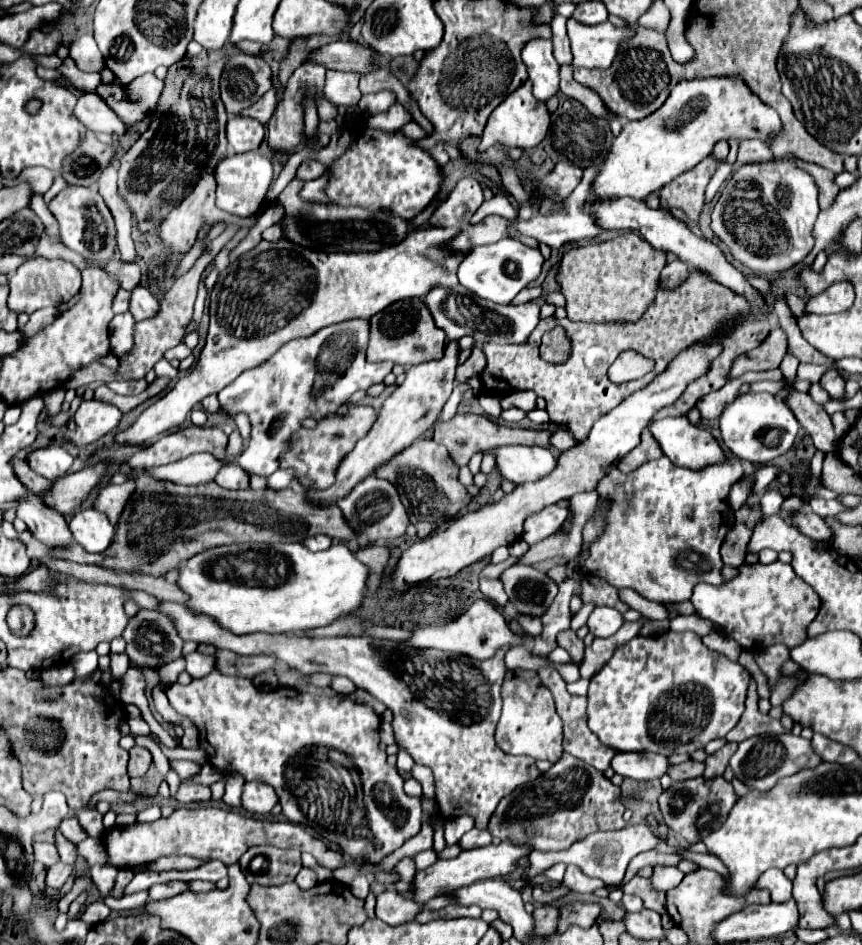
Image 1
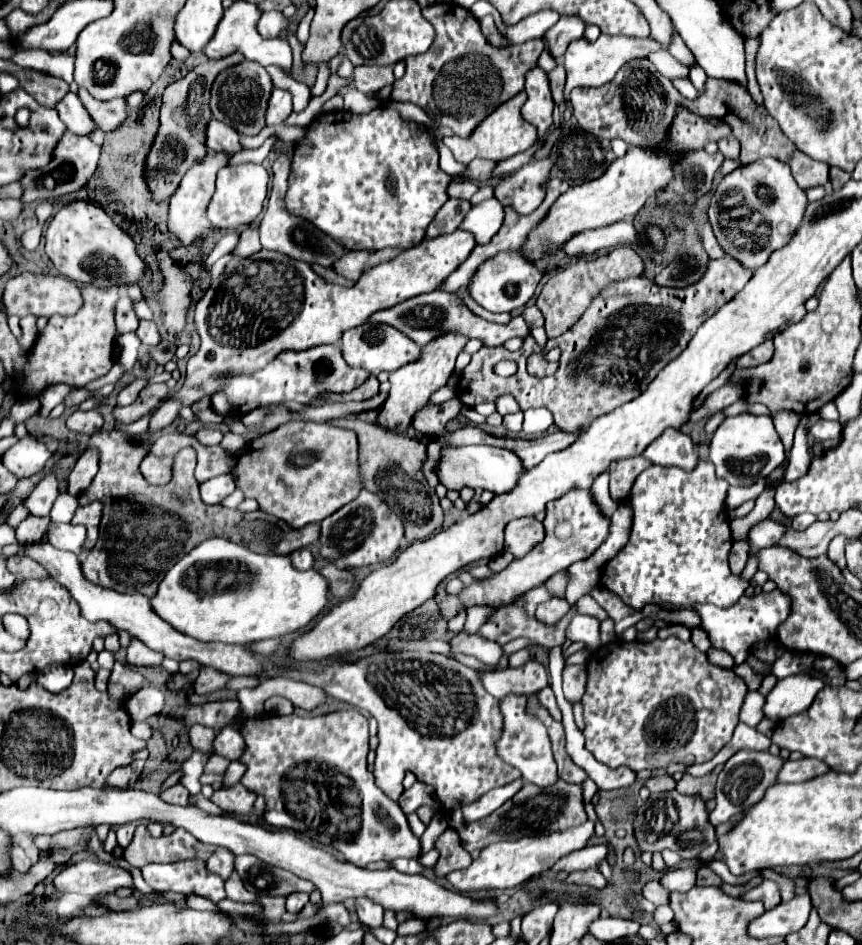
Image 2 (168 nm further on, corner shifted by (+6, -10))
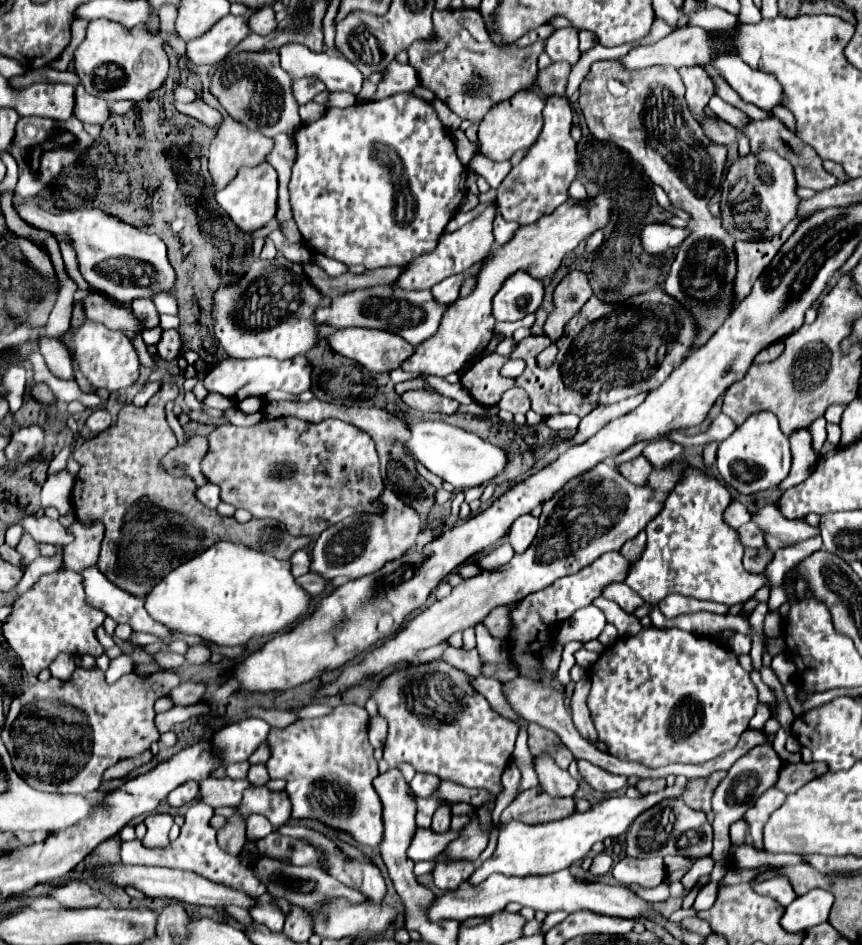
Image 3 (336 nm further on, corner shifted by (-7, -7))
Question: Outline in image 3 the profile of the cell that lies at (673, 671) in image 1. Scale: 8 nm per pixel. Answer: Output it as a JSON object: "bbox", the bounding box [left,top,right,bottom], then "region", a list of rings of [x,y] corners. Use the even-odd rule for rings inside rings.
{"bbox":[588,628,758,768],"region":[[[644,628],[636,636],[624,636],[610,646],[590,670],[592,690],[588,708],[606,750],[628,762],[638,762],[648,768],[660,768],[674,762],[704,764],[726,750],[732,750],[740,734],[748,728],[758,704],[758,690],[750,674],[740,666],[734,652],[714,638],[696,636],[678,628],[658,630]]]}

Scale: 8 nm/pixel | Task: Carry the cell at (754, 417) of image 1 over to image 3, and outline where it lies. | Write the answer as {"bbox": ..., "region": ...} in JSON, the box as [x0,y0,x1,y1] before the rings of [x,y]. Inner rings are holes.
{"bbox":[718,412,792,494],"region":[[[756,412],[742,426],[738,426],[718,448],[718,472],[720,478],[742,494],[756,494],[760,490],[776,488],[790,472],[792,454],[784,432],[772,412]]]}

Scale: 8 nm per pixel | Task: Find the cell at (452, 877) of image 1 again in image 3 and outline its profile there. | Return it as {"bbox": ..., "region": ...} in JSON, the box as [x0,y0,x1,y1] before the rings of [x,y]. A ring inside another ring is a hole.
{"bbox":[468,786,682,884],"region":[[[670,786],[662,792],[648,794],[638,800],[630,800],[628,796],[606,798],[604,802],[594,804],[588,812],[576,812],[564,820],[556,820],[556,822],[548,822],[548,824],[528,826],[522,822],[510,822],[500,830],[498,846],[496,846],[494,854],[486,862],[482,862],[482,866],[478,866],[474,870],[474,874],[468,878],[468,882],[480,884],[494,872],[500,872],[506,876],[528,876],[528,874],[550,874],[550,872],[564,870],[572,862],[582,860],[596,842],[600,842],[608,836],[610,838],[622,836],[626,832],[626,828],[632,824],[632,820],[638,814],[642,814],[644,810],[648,810],[650,806],[658,804],[664,798],[678,798],[678,796],[682,796],[682,788]]]}

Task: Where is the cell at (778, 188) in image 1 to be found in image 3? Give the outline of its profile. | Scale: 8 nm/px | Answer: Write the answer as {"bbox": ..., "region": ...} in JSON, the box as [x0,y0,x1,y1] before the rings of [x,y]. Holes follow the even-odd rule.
{"bbox":[722,150,800,240],"region":[[[762,150],[760,154],[748,154],[738,158],[724,182],[722,182],[722,224],[732,240],[766,240],[778,236],[782,228],[796,218],[796,208],[800,206],[796,176],[792,164],[772,150]]]}

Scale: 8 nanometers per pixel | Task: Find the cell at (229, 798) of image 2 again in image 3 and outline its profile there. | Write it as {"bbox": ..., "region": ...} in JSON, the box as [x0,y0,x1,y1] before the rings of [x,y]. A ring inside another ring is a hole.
{"bbox":[200,778,252,806],"region":[[[206,778],[200,782],[202,798],[212,806],[238,806],[242,794],[252,784],[248,780],[232,780],[232,778]]]}

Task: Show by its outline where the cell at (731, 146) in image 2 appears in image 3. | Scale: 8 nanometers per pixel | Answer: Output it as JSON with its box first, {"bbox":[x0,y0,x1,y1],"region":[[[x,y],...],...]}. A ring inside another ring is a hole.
{"bbox":[704,118,738,146],"region":[[[706,118],[704,132],[708,138],[712,138],[712,142],[722,144],[722,146],[730,146],[738,140],[738,130],[728,122],[718,122],[718,120]]]}

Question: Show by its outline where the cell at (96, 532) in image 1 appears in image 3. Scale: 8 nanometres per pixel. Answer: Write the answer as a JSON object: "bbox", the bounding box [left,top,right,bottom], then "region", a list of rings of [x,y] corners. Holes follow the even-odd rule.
{"bbox":[22,516,72,546],"region":[[[26,516],[22,520],[22,528],[32,534],[36,542],[50,542],[54,546],[64,546],[72,542],[72,534],[60,520],[50,520],[46,516]]]}

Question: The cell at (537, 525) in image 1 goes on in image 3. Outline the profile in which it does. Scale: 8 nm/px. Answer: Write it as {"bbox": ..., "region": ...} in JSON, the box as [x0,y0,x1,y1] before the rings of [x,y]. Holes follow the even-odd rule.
{"bbox":[508,514,538,554],"region":[[[532,514],[520,516],[516,520],[516,524],[512,524],[512,528],[510,528],[508,542],[512,544],[516,554],[522,554],[522,552],[528,550],[528,546],[536,538],[536,532],[538,532],[538,518],[532,516]]]}

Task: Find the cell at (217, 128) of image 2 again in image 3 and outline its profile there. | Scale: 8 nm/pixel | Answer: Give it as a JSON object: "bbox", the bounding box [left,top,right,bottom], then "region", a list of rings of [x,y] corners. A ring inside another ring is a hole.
{"bbox":[176,100,224,130],"region":[[[196,100],[196,102],[192,102],[192,104],[178,104],[178,102],[176,102],[176,108],[178,108],[180,112],[184,112],[186,116],[192,116],[192,118],[200,120],[202,124],[206,124],[206,126],[210,126],[210,128],[214,128],[214,130],[216,130],[216,128],[222,124],[222,120],[224,120],[224,116],[222,116],[220,110],[208,106],[208,104],[202,102],[202,100]]]}

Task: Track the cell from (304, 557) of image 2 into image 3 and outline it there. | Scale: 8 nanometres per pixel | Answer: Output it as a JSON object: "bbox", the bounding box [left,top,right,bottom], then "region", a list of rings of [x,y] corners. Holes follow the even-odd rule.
{"bbox":[290,550,310,576],"region":[[[306,550],[294,552],[294,556],[290,558],[290,562],[292,562],[294,576],[302,576],[302,574],[310,572],[310,554]]]}

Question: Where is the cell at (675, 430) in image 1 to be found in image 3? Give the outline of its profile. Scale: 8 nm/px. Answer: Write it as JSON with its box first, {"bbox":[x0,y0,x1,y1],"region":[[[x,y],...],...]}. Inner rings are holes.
{"bbox":[642,438,684,468],"region":[[[660,438],[660,440],[650,442],[642,454],[650,460],[650,464],[654,468],[662,468],[662,466],[670,464],[674,458],[682,458],[684,448],[676,442],[672,442],[670,438]]]}

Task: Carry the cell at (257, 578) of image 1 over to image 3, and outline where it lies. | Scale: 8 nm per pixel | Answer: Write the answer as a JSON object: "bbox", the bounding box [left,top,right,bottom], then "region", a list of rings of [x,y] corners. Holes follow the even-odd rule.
{"bbox":[146,540,312,646],"region":[[[220,540],[212,544],[212,548],[208,548],[204,554],[172,570],[146,596],[146,610],[154,620],[166,624],[176,632],[198,634],[220,646],[238,646],[238,644],[246,644],[254,636],[278,634],[288,630],[290,626],[296,626],[304,616],[310,614],[310,600],[312,596],[292,576],[288,560],[286,562],[276,560],[274,556],[248,548],[246,544]]]}

